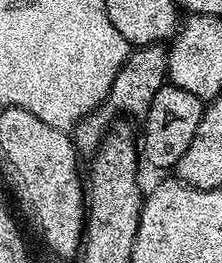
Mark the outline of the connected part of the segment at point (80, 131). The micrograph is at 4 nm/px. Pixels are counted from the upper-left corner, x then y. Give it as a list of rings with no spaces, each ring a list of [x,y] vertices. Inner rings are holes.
[[[163,43],[148,44],[129,51],[122,70],[118,70],[118,78],[114,78],[114,86],[110,86],[107,101],[95,108],[91,114],[84,116],[76,127],[71,129],[70,135],[77,153],[95,153],[104,140],[110,128],[113,127],[115,116],[144,117],[150,110],[150,102],[154,102],[154,94],[166,83],[168,75],[168,53]]]

